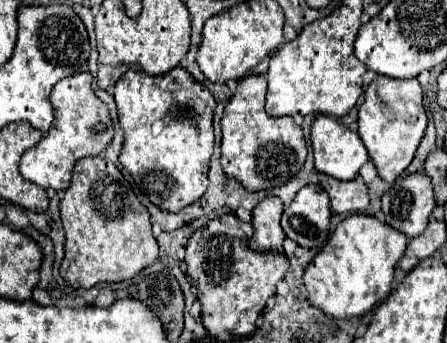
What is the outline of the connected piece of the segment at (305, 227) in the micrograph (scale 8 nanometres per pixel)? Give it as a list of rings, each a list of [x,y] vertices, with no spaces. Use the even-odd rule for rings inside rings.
[[[305,185],[283,211],[281,227],[301,247],[321,247],[329,237],[329,195],[321,185]]]

